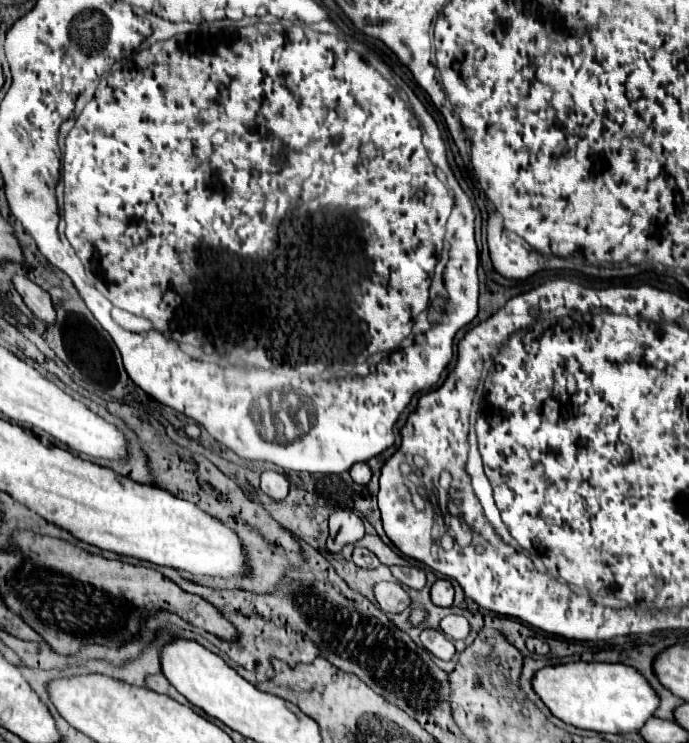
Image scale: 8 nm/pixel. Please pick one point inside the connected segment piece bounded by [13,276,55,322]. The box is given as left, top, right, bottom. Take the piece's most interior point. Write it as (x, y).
(36, 298)

